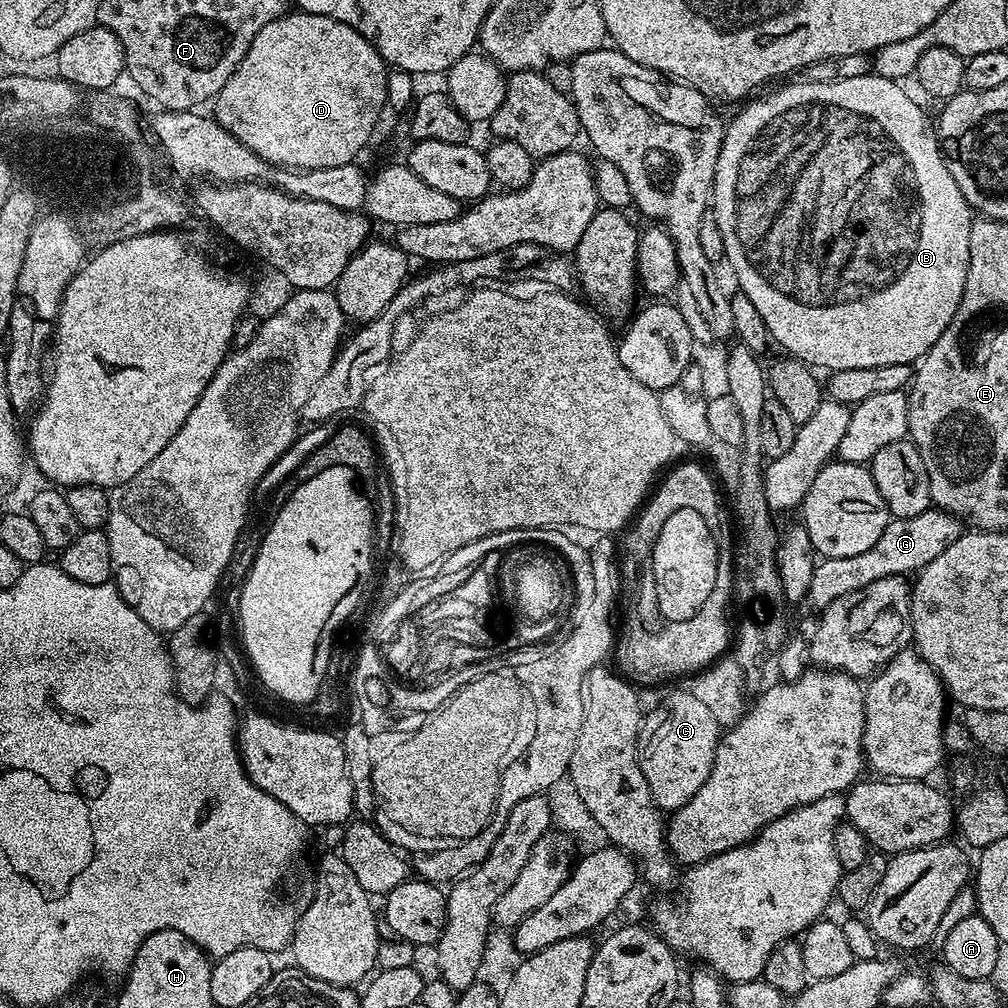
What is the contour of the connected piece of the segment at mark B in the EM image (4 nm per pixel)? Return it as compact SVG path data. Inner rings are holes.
M875 74L829 84L797 80L797 84L784 84L761 100L749 99L743 105L745 108L732 121L727 121L710 197L710 214L718 222L725 243L723 259L736 275L735 287L754 302L773 341L781 344L787 355L816 370L828 368L829 373L862 370L862 366L915 365L942 338L960 305L970 262L970 226L974 213L946 166L933 121L928 121L927 114L916 105L903 83Z

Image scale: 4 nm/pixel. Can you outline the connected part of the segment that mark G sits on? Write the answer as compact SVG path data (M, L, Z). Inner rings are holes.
M935 506L927 508L925 512L914 518L889 519L886 530L882 530L882 538L878 538L878 542L874 542L874 546L870 546L870 550L865 550L862 554L854 554L854 558L821 559L813 570L807 599L813 600L817 604L817 609L822 610L826 605L846 594L861 592L863 588L870 586L870 582L878 582L880 578L887 576L907 577L908 572L912 572L911 574L919 573L921 568L934 562L934 558L938 558L938 554L942 554L942 550L946 550L946 546L953 544L959 536L963 536L965 531L965 525L959 516L952 516L949 512L943 512Z

